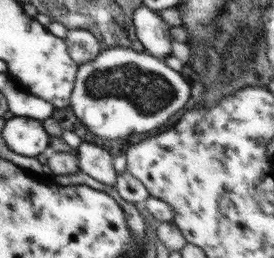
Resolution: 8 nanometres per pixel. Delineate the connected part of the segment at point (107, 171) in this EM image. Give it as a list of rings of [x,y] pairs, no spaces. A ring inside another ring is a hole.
[[[82,141],[76,151],[80,171],[104,184],[115,186],[117,173],[113,167],[114,157],[108,150],[98,146],[96,142]]]

